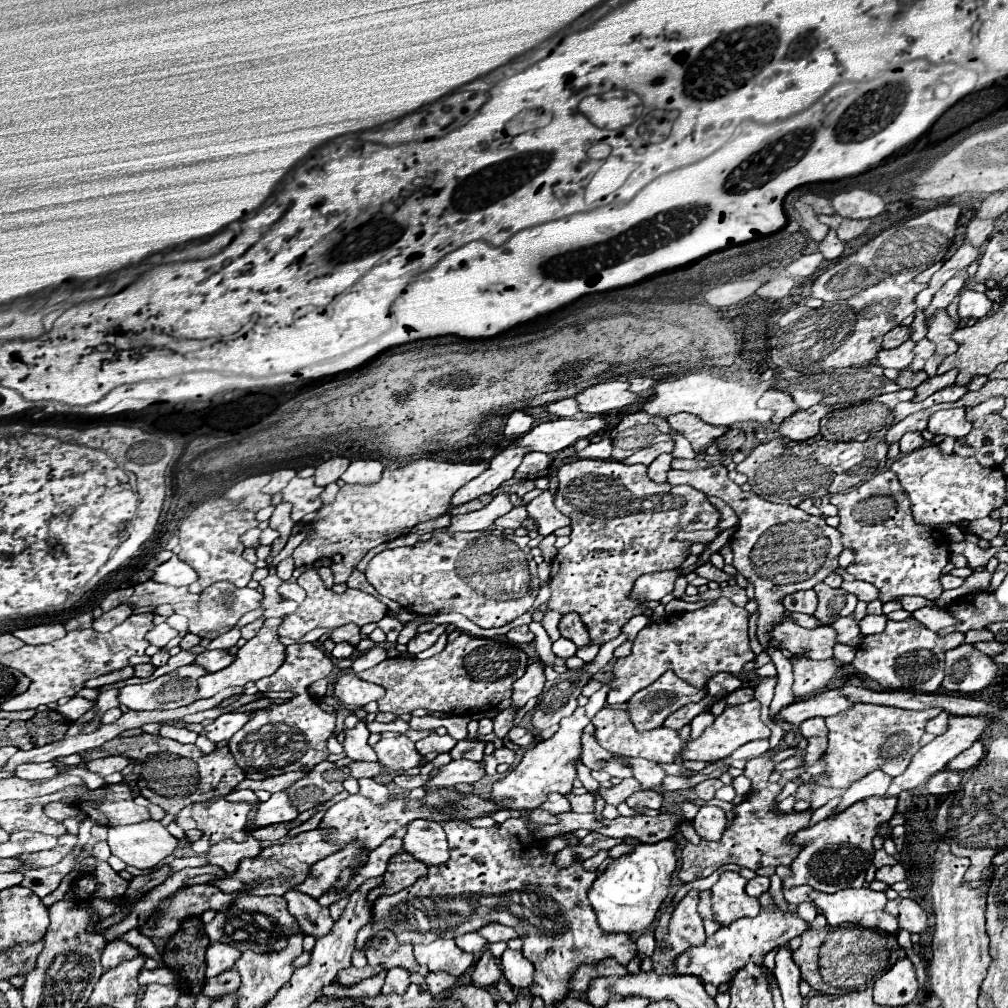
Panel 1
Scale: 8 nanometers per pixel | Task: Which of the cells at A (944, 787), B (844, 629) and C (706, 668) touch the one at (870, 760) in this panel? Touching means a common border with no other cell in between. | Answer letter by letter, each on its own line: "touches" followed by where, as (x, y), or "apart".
A: apart
B: apart
C: apart

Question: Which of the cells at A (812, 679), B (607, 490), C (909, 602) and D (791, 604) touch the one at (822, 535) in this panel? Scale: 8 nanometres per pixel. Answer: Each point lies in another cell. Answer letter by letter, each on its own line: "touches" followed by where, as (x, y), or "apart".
A: touches (793, 681)
B: touches (689, 486)
C: apart
D: touches (789, 594)

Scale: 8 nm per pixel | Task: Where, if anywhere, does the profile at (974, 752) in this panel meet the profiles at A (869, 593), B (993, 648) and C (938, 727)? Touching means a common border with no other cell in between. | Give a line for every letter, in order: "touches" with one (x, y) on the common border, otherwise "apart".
A: apart
B: apart
C: apart

